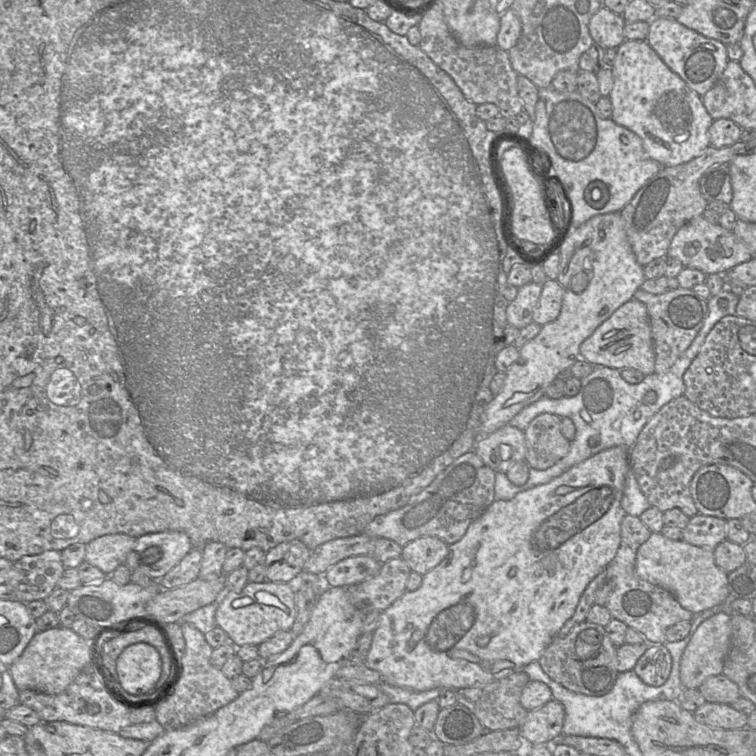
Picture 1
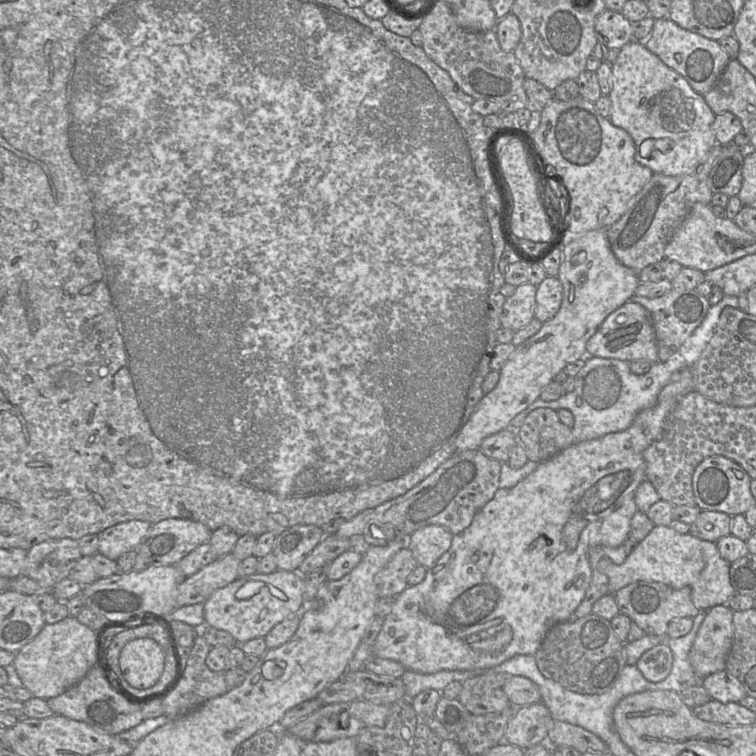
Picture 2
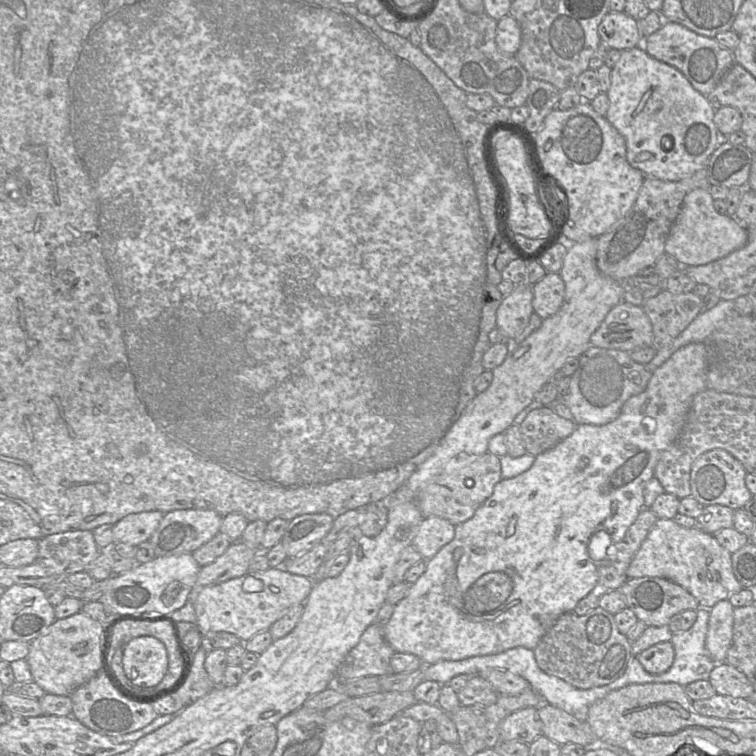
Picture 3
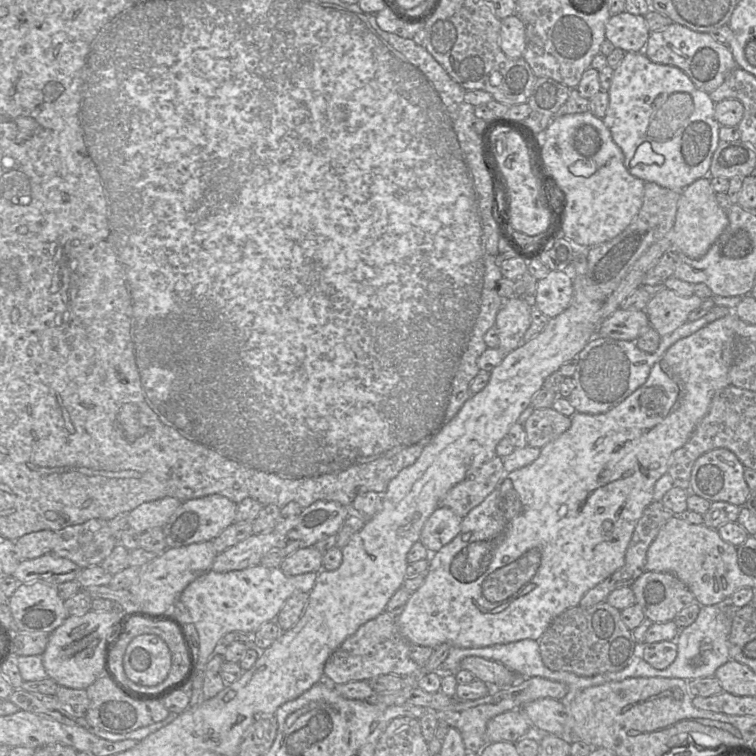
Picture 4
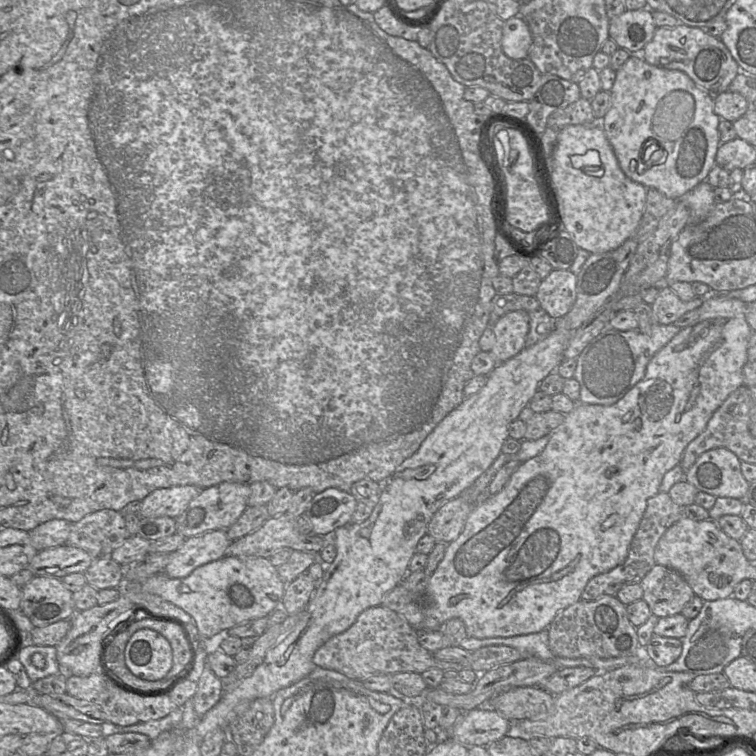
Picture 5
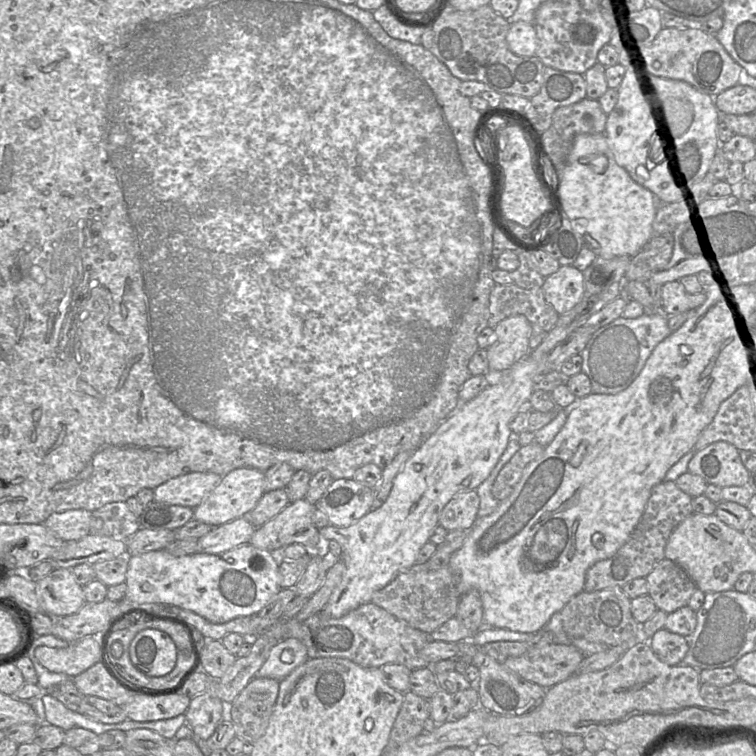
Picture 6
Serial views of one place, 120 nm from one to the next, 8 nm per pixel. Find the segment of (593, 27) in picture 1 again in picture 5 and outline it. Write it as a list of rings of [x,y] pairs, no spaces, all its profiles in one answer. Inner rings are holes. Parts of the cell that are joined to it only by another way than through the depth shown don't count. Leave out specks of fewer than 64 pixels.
[[[649,8],[625,10],[610,19],[609,36],[616,44],[629,52],[643,49],[653,38],[657,26]]]

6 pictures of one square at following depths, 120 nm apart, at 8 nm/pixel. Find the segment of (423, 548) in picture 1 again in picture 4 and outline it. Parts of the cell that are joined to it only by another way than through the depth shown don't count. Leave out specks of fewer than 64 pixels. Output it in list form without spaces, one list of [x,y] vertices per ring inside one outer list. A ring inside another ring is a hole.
[[[448,507],[436,508],[422,528],[420,542],[430,553],[436,553],[458,535],[462,519]]]

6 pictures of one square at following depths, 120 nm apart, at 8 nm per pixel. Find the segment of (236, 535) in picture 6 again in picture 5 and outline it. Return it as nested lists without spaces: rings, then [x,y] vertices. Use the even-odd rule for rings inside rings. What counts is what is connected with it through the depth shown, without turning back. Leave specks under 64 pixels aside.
[[[223,529],[187,538],[180,548],[169,554],[164,572],[170,578],[185,578],[196,568],[223,558],[231,543]]]

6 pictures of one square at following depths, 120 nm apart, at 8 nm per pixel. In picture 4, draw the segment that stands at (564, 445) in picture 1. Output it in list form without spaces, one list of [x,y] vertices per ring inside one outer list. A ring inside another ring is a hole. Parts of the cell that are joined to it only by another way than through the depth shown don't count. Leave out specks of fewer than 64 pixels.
[[[552,407],[535,409],[525,421],[527,443],[531,447],[542,448],[571,426],[571,418]]]

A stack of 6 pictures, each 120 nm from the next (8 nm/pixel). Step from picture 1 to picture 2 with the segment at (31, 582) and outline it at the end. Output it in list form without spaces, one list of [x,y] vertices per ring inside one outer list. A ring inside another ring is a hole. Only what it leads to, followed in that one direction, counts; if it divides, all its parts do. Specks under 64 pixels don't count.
[[[61,538],[43,541],[27,551],[21,576],[34,579],[45,588],[53,588],[68,578],[81,557],[77,540]]]

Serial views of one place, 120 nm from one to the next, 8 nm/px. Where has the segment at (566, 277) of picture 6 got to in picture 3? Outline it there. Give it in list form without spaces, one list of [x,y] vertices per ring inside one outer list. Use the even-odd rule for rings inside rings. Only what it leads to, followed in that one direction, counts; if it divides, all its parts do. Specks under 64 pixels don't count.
[[[559,273],[546,275],[532,285],[533,310],[542,320],[553,316],[564,301],[565,284]]]

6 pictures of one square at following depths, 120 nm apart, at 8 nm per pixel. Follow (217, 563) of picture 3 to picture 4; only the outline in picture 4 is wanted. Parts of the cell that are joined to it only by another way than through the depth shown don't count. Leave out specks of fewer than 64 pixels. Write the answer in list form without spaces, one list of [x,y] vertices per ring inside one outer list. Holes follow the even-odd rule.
[[[274,531],[265,534],[253,534],[218,554],[213,561],[211,570],[225,573],[260,565],[261,559],[271,549],[282,548],[282,541],[285,537]]]

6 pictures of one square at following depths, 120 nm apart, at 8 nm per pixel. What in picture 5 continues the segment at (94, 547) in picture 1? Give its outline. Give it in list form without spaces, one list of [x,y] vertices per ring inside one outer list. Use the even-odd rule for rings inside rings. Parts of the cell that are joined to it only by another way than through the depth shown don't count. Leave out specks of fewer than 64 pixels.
[[[194,485],[156,489],[141,501],[140,515],[143,518],[166,516],[175,519],[202,490]]]

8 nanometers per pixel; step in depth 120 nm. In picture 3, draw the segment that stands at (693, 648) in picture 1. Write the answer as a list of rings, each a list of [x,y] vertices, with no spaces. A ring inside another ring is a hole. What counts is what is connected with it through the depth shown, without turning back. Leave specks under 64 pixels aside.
[[[728,599],[716,603],[709,615],[705,646],[715,663],[726,660],[732,642],[734,607]]]

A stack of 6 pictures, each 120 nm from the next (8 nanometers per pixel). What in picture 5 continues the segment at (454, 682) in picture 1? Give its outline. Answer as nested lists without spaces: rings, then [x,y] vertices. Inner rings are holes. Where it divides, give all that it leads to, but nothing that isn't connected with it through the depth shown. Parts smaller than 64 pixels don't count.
[[[711,297],[699,307],[699,317],[682,328],[675,337],[661,348],[649,361],[644,377],[636,383],[621,399],[611,405],[576,403],[574,409],[565,415],[564,422],[551,434],[550,439],[537,456],[522,462],[511,475],[504,488],[474,505],[460,535],[446,548],[444,558],[432,574],[425,597],[425,617],[423,631],[439,630],[452,618],[460,618],[468,637],[492,638],[512,637],[538,633],[547,629],[555,616],[568,606],[581,600],[581,594],[588,581],[622,564],[627,555],[632,538],[636,533],[647,500],[660,492],[660,484],[667,471],[680,464],[687,445],[707,426],[714,412],[727,397],[743,385],[743,367],[747,361],[747,349],[752,329],[745,318],[747,303],[737,298]]]

